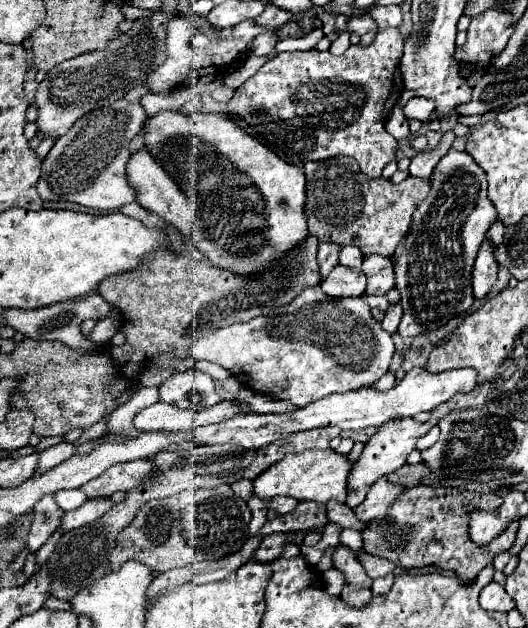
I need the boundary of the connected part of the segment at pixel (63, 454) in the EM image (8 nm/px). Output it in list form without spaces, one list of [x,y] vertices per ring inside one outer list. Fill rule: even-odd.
[[[58,443],[58,445],[48,447],[46,451],[40,453],[40,467],[36,469],[36,473],[44,473],[50,467],[66,461],[68,457],[76,453],[76,449],[78,449],[78,443]]]

